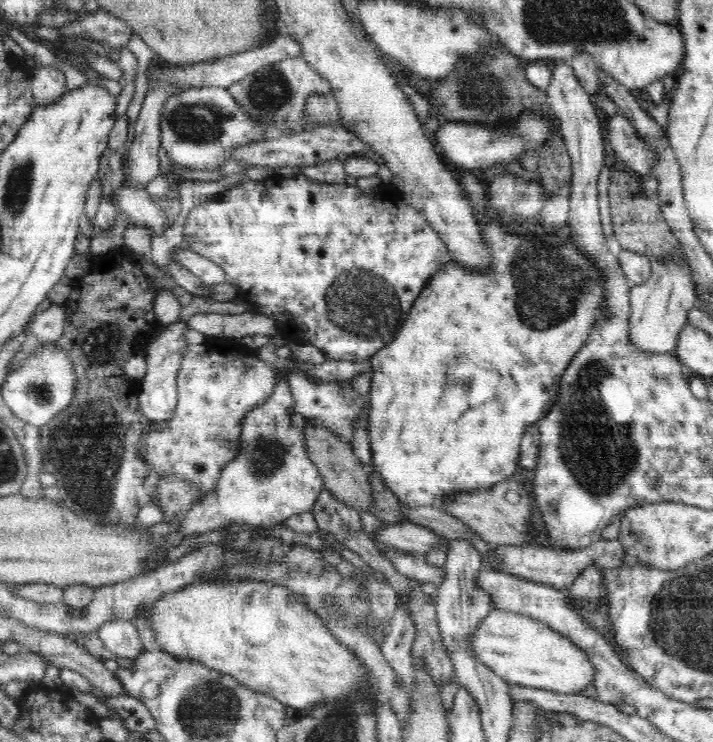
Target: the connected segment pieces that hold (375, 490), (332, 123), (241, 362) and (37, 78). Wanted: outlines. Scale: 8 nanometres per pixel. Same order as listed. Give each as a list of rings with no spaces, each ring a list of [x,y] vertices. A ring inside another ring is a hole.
[[[374,468],[368,474],[368,481],[370,481],[370,487],[372,487],[372,499],[374,499],[375,503],[373,510],[368,512],[388,524],[404,523],[401,502],[393,492],[390,492],[386,483],[379,477],[379,474],[375,474]]]
[[[312,94],[308,96],[308,102],[306,102],[306,121],[312,125],[312,128],[316,127],[344,127],[344,129],[352,132],[356,130],[349,130],[347,126],[343,126],[339,121],[339,108],[336,99],[331,94],[326,96],[320,96],[319,94]]]
[[[206,340],[201,344],[188,345],[183,352],[177,379],[178,402],[172,418],[164,424],[151,422],[148,432],[140,440],[142,459],[156,471],[159,477],[178,477],[190,481],[198,491],[198,503],[215,489],[226,463],[232,462],[240,450],[240,429],[244,415],[251,408],[262,404],[272,394],[277,379],[277,368],[257,356],[238,358],[230,348],[214,344],[214,352]]]
[[[36,66],[31,72],[29,81],[35,103],[39,106],[46,106],[50,101],[58,100],[69,91],[64,73],[59,68],[51,66]]]

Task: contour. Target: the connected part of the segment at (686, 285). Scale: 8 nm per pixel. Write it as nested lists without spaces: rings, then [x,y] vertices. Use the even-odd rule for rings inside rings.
[[[652,260],[652,273],[642,285],[631,286],[631,312],[628,318],[630,341],[648,353],[674,354],[678,335],[687,321],[689,309],[696,306],[697,295],[689,264],[677,260]]]

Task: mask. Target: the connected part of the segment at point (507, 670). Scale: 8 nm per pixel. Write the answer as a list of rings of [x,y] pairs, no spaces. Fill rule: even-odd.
[[[494,606],[479,622],[476,630],[467,636],[467,642],[474,656],[510,685],[580,694],[580,690],[593,682],[595,668],[586,652],[543,621],[520,613]]]

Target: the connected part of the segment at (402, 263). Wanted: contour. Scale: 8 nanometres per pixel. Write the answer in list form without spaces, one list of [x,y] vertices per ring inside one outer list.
[[[294,173],[291,177],[286,176],[281,183],[266,186],[261,181],[244,181],[235,184],[218,194],[213,194],[210,199],[202,204],[197,204],[186,216],[184,224],[183,246],[193,251],[197,256],[206,258],[222,268],[225,273],[226,282],[244,291],[248,305],[254,312],[262,313],[272,317],[277,322],[277,328],[284,329],[284,336],[292,338],[296,342],[312,344],[319,348],[327,356],[327,359],[336,361],[361,362],[369,360],[381,348],[390,344],[395,339],[402,323],[424,291],[428,280],[436,275],[445,265],[454,263],[452,256],[448,253],[444,241],[432,225],[428,223],[427,216],[419,209],[406,204],[403,200],[398,202],[389,199],[378,200],[365,194],[358,185],[319,183],[308,179],[302,173]]]

